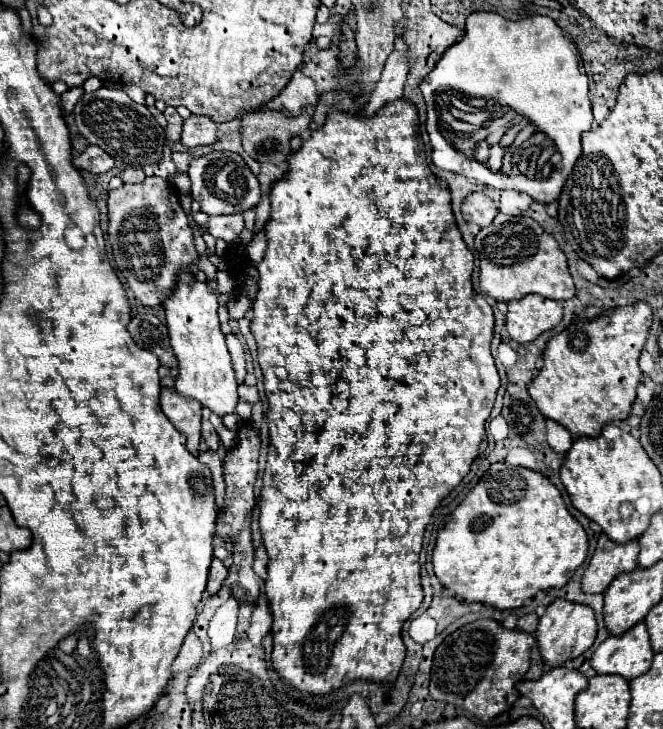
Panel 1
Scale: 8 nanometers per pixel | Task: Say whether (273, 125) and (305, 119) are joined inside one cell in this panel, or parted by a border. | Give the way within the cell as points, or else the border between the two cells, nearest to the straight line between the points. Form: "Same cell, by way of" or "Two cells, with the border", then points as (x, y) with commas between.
Same cell, by way of (289, 126)

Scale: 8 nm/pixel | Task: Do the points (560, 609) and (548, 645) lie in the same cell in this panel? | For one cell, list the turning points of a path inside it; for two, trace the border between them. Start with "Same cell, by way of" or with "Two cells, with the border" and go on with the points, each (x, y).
Same cell, by way of (553, 632), (547, 643)

